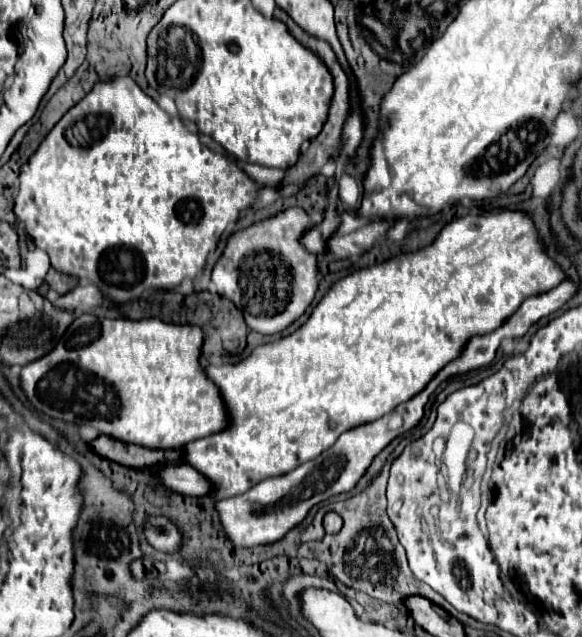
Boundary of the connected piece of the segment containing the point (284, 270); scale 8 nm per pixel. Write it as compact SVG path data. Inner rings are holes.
M293 207L229 237L213 269L213 283L219 295L231 299L243 311L249 329L263 335L281 333L313 303L319 289L319 267L317 257L301 245L307 227L313 227L309 215Z

